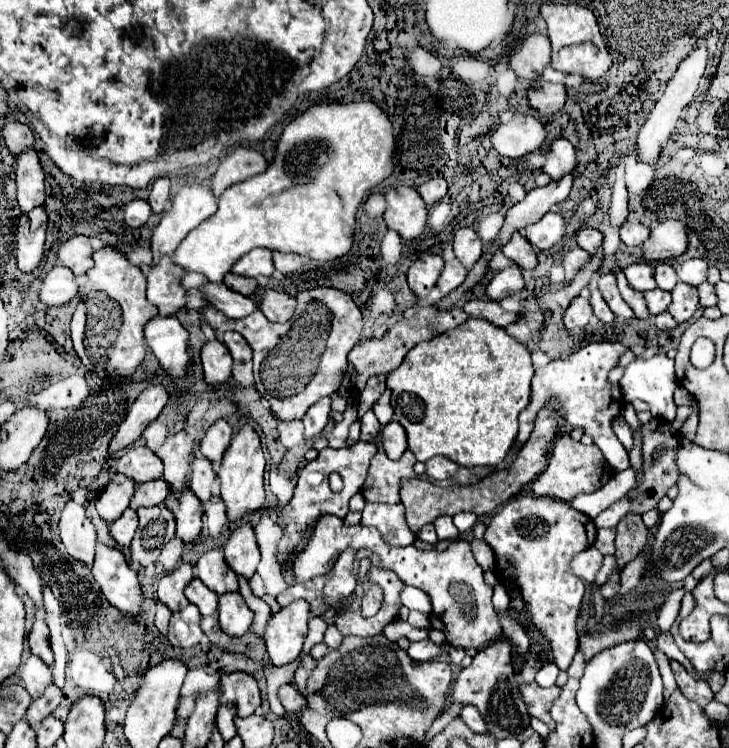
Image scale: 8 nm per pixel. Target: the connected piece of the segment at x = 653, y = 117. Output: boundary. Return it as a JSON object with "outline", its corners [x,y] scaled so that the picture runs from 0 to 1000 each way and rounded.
{"outline":[[[968,60],[967,63],[956,63],[945,76],[940,76],[940,79],[934,82],[934,87],[929,90],[926,100],[918,106],[918,111],[915,111],[915,116],[912,116],[907,132],[898,138],[898,143],[896,143],[890,159],[885,162],[885,167],[879,170],[879,175],[877,175],[877,180],[874,180],[874,194],[877,194],[877,199],[879,199],[879,215],[885,215],[885,218],[898,218],[898,215],[904,213],[907,189],[918,189],[918,180],[923,178],[931,154],[937,154],[940,148],[942,148],[942,154],[948,154],[948,156],[953,159],[953,167],[957,170],[956,158],[960,151],[962,140],[977,111],[977,107],[973,110],[970,106],[967,87],[970,87]]]}

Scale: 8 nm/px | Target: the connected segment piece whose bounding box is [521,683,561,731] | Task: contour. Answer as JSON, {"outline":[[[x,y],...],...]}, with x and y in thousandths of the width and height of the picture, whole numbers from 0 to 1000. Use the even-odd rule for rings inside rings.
{"outline":[[[728,913],[728,916],[715,916],[715,929],[717,929],[717,937],[726,948],[726,956],[742,961],[756,977],[761,975],[761,967],[753,956],[753,948],[759,943],[759,937],[764,934],[764,929],[770,926],[767,918],[753,918],[753,921],[745,921],[739,918],[737,913]]]}

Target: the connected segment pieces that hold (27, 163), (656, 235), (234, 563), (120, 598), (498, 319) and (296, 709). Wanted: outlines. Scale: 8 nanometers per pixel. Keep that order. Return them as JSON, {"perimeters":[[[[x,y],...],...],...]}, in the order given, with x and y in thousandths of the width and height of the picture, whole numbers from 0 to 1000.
{"perimeters":[[[[32,202],[23,210],[23,269],[32,285],[40,285],[45,277],[56,277],[62,271],[62,250],[59,250],[59,226],[51,213],[51,202]]],[[[907,295],[882,325],[882,346],[890,352],[931,344],[942,333],[942,306],[934,295]]],[[[342,699],[328,702],[309,729],[309,750],[311,755],[331,771],[344,774],[350,769],[350,761],[358,750],[355,731],[350,726],[350,713]]],[[[133,729],[128,771],[147,803],[166,820],[188,822],[193,817],[196,787],[188,777],[188,766],[174,755],[166,737]]],[[[649,400],[649,402],[641,402],[635,408],[635,416],[646,424],[657,424],[657,426],[665,426],[682,437],[695,437],[698,432],[709,429],[712,421],[706,418],[695,418],[684,405],[676,405],[676,402],[668,402],[668,400]]],[[[385,918],[383,937],[394,953],[413,953],[421,945],[421,934],[407,924],[407,918]]]]}

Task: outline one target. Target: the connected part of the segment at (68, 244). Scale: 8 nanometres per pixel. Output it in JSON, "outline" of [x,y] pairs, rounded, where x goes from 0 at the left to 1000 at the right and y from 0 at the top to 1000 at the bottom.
{"outline":[[[106,314],[86,325],[86,330],[81,333],[81,346],[103,368],[114,368],[128,357],[128,338],[130,333],[125,330],[125,320]]]}

